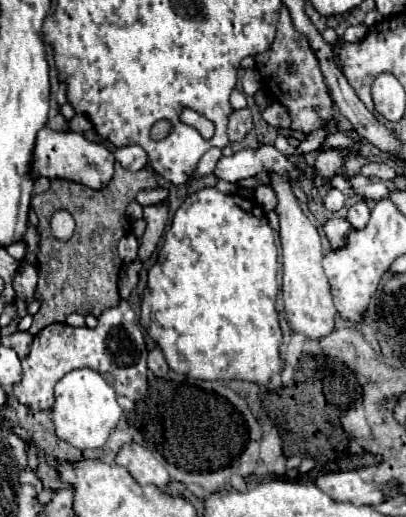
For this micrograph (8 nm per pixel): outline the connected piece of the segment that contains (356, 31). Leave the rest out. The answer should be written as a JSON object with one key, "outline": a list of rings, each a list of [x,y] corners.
{"outline":[[[357,24],[357,26],[349,26],[347,30],[345,30],[345,34],[343,34],[343,40],[345,42],[359,42],[365,34],[367,34],[367,26],[365,24]]]}

